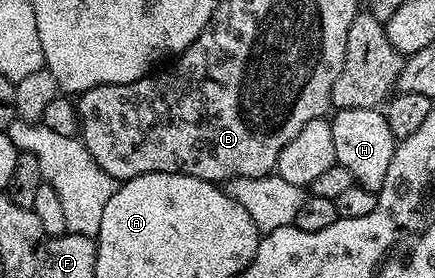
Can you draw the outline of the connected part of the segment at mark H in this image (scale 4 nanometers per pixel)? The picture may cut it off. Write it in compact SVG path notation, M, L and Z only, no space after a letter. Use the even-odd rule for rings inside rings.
M373 107L345 109L336 110L330 116L330 120L336 164L349 169L358 186L378 193L381 185L385 185L385 173L389 173L389 165L393 161L393 153L397 146L393 129L389 129L386 114Z

